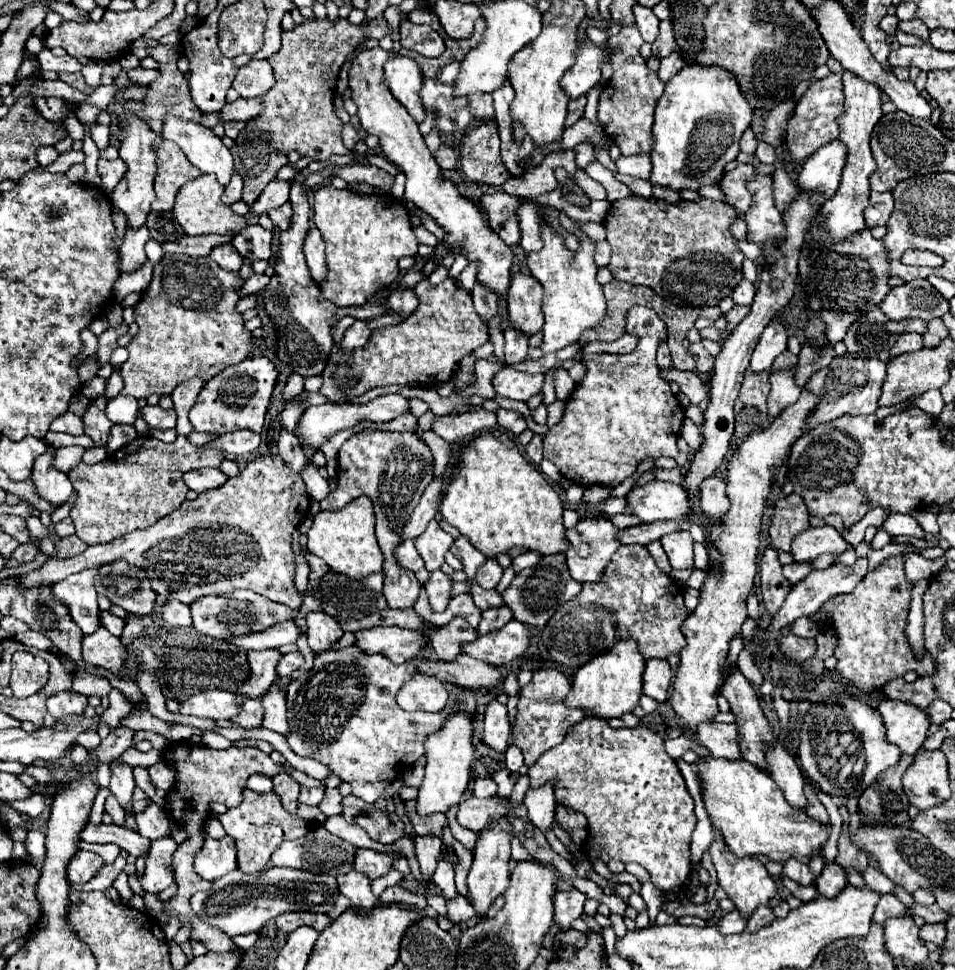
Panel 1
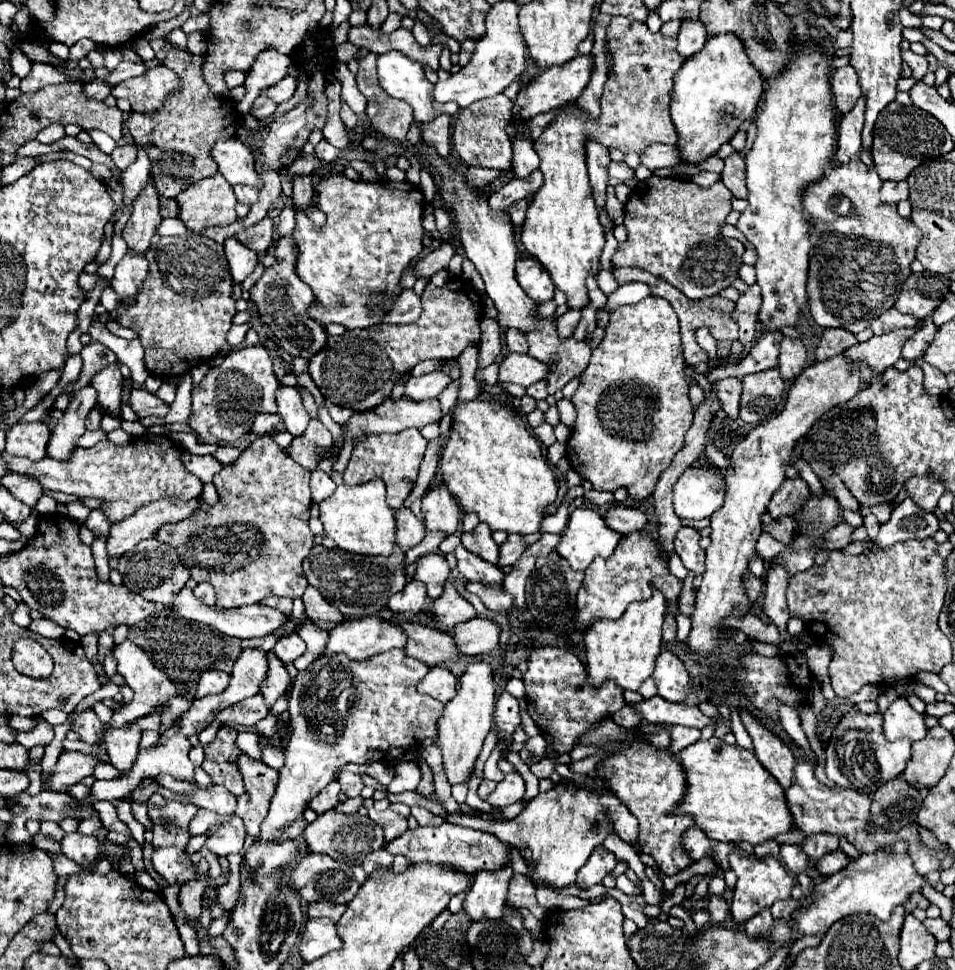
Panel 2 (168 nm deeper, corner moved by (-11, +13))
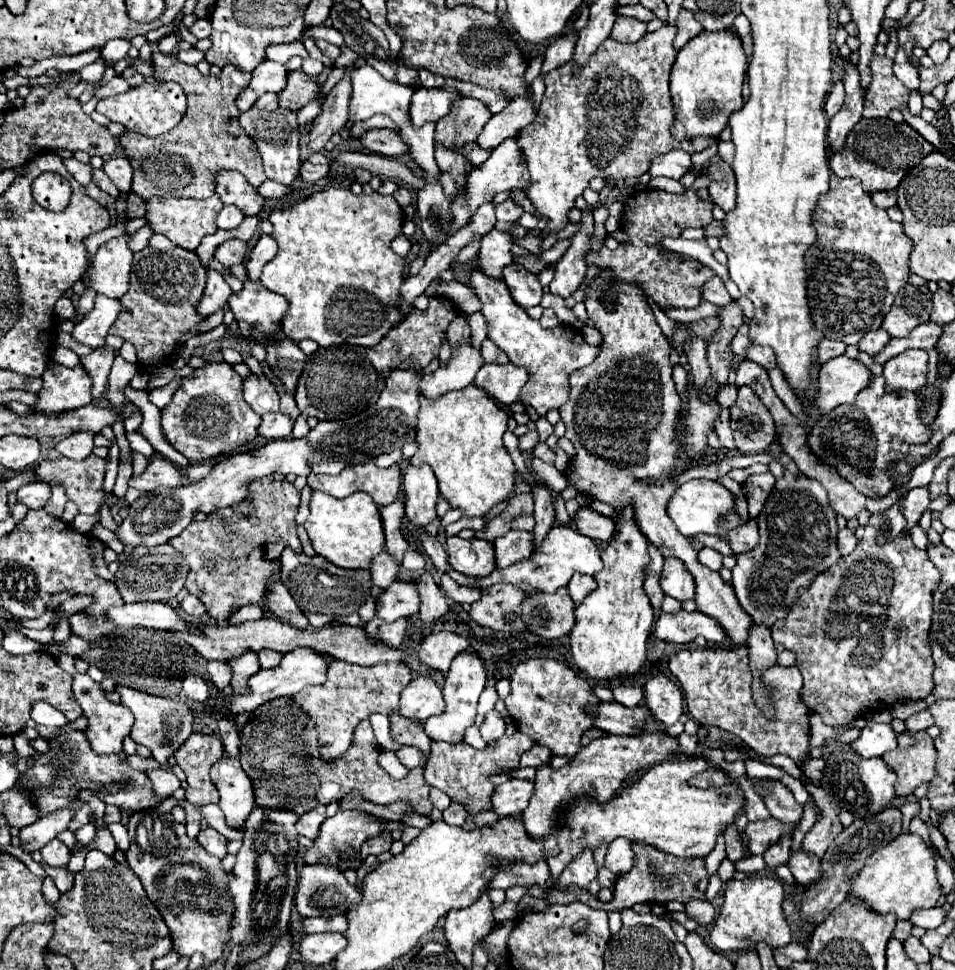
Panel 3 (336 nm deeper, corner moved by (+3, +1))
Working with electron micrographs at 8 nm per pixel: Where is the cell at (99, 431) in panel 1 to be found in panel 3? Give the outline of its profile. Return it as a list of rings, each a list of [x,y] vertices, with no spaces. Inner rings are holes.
[[[96,348],[90,356],[82,356],[82,366],[92,378],[92,398],[98,402],[108,392],[108,374],[114,362],[112,348]]]

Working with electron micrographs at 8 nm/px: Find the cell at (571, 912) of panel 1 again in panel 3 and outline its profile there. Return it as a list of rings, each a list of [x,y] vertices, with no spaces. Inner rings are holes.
[[[584,850],[584,854],[580,854],[580,858],[576,858],[576,862],[572,862],[572,866],[564,870],[564,874],[560,874],[556,890],[566,890],[570,884],[588,888],[588,884],[596,880],[596,876],[598,876],[598,866],[594,862],[594,856],[590,850]]]

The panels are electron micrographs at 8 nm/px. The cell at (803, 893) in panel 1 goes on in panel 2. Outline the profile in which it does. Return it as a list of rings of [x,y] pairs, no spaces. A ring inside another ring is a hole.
[[[780,844],[780,858],[792,870],[794,874],[800,874],[806,870],[806,854],[802,854],[802,848],[798,844]]]

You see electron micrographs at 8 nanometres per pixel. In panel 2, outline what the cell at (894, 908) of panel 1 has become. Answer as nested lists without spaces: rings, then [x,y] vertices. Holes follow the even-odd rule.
[[[916,892],[916,894],[912,894],[906,902],[904,902],[904,908],[906,908],[906,912],[910,912],[910,910],[914,910],[914,908],[928,908],[930,906],[930,902],[920,894],[920,892]]]

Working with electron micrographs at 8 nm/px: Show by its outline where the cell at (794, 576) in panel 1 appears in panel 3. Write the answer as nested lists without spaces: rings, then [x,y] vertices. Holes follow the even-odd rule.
[[[840,530],[840,534],[838,534],[838,550],[840,550],[840,554],[844,556],[844,554],[850,554],[852,550],[856,548],[856,538],[854,538],[854,534],[850,532],[850,530]]]

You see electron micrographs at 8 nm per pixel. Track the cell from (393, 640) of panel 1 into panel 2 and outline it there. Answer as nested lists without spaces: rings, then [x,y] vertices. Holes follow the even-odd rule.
[[[378,616],[344,620],[334,630],[320,656],[326,654],[346,654],[350,660],[364,660],[374,654],[392,648],[404,648],[406,634],[402,628],[382,622]]]

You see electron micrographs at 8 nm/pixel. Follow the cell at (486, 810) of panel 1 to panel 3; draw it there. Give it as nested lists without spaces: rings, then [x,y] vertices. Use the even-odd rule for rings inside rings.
[[[512,780],[508,784],[500,784],[492,792],[492,810],[500,818],[510,814],[518,816],[528,806],[528,798],[532,796],[532,790],[534,784],[526,780]]]

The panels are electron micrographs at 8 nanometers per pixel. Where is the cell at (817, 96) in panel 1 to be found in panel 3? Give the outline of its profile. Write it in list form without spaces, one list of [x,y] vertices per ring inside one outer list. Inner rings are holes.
[[[836,82],[826,98],[826,114],[828,118],[832,118],[840,108],[842,108],[842,102],[844,102],[844,84],[842,82]]]

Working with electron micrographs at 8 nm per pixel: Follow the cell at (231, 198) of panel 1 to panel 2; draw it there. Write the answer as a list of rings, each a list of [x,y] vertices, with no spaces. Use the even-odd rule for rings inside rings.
[[[234,186],[234,194],[238,198],[240,204],[252,206],[258,200],[258,188],[250,188],[250,186]]]

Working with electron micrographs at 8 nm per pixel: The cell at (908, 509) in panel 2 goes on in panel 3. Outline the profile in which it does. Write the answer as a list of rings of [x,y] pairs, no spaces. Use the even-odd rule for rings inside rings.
[[[914,488],[908,494],[904,494],[904,498],[900,498],[900,512],[906,518],[906,534],[910,534],[910,530],[918,524],[928,504],[930,504],[930,498],[926,488]]]

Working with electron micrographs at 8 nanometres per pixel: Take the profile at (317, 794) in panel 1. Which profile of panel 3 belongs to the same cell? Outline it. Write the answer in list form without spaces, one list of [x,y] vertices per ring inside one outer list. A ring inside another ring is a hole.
[[[320,804],[316,806],[314,810],[308,810],[306,814],[302,814],[296,822],[296,830],[298,834],[304,834],[308,838],[314,838],[318,834],[318,828],[320,828],[320,822],[326,820],[326,808]]]

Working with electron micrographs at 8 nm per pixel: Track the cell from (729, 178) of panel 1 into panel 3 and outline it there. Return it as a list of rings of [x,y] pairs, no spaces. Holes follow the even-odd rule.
[[[716,162],[708,166],[708,192],[714,204],[718,204],[724,212],[732,210],[736,204],[736,180],[734,172],[726,162]]]

